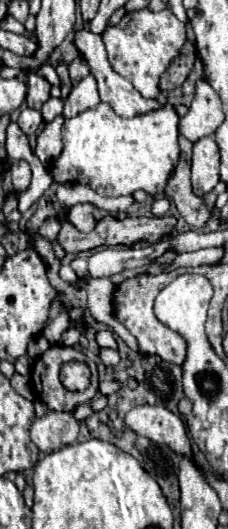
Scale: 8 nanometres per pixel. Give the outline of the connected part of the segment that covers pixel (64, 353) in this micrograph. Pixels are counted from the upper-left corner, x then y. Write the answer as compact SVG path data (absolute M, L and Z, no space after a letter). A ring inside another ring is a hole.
M62 344L50 346L50 350L46 350L34 362L30 378L32 378L38 398L48 406L48 410L56 410L56 412L72 412L76 406L90 402L94 398L94 394L98 392L96 364L92 360L88 360L84 354L80 354L78 350L62 346ZM70 360L84 360L92 368L92 384L88 390L70 392L60 384L60 378L58 378L60 366Z

